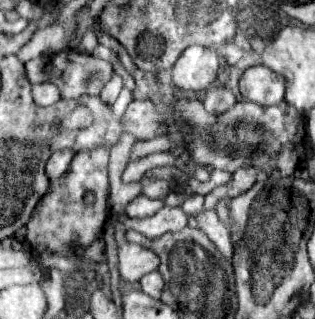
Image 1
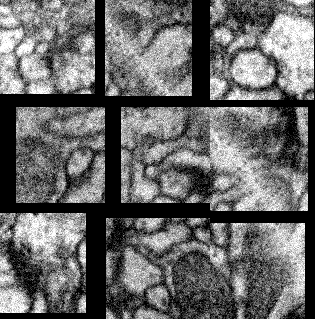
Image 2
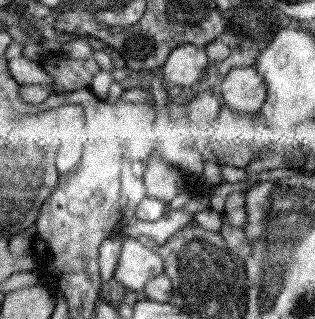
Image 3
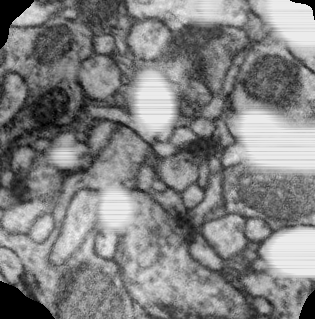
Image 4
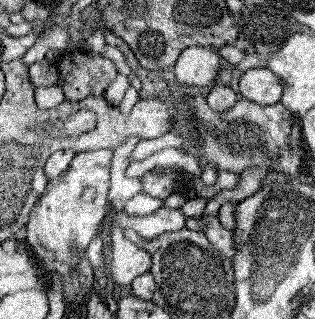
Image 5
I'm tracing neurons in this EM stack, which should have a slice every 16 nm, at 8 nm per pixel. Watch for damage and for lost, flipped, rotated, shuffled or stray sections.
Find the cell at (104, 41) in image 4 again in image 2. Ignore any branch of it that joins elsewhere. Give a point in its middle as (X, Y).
(221, 35)

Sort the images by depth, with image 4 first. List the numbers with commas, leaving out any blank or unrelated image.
4, 3, 2, 5, 1

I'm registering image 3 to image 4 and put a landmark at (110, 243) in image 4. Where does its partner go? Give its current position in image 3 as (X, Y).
(69, 160)

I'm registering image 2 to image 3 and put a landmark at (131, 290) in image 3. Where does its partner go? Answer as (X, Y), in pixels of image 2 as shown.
(132, 296)

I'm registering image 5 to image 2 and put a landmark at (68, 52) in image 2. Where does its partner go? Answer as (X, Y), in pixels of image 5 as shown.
(79, 57)

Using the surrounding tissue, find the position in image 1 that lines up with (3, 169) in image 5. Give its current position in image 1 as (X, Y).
(4, 170)

